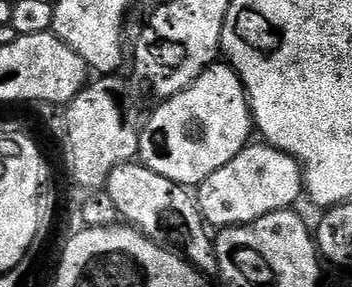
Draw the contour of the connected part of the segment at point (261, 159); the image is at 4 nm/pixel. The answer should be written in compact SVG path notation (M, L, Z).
M263 142L249 143L222 170L214 170L198 186L195 193L196 204L204 215L205 224L213 229L237 228L243 224L252 224L266 214L272 214L283 208L291 209L292 204L304 192L304 171L300 163L290 154Z

